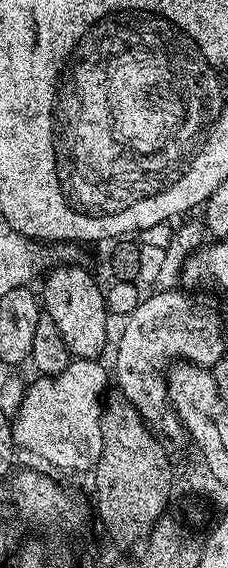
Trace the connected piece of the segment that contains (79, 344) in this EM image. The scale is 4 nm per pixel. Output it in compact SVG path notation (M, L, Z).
M82 264L55 265L45 278L46 283L40 289L40 302L44 313L52 316L56 328L60 328L60 336L64 336L64 344L70 355L74 358L101 359L101 354L106 350L106 337L110 334L112 321L103 287L98 287L97 280Z

